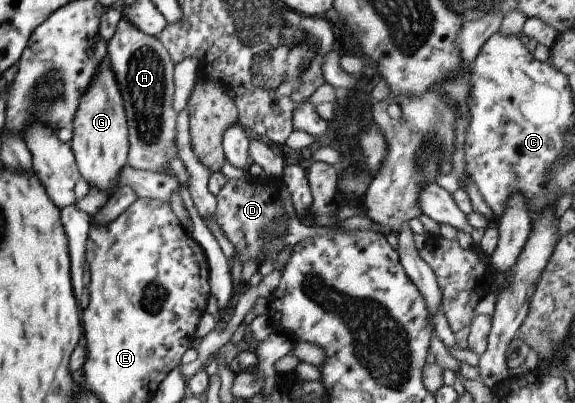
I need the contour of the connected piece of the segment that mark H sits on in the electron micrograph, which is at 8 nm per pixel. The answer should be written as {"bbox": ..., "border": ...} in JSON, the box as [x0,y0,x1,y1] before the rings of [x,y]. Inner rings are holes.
{"bbox":[107,17,178,172],"border":[[[121,17],[115,34],[108,41],[107,59],[116,75],[128,121],[128,164],[136,170],[165,172],[169,161],[177,156],[178,113],[173,107],[174,69],[167,48],[158,37],[145,35],[127,17]]]}

